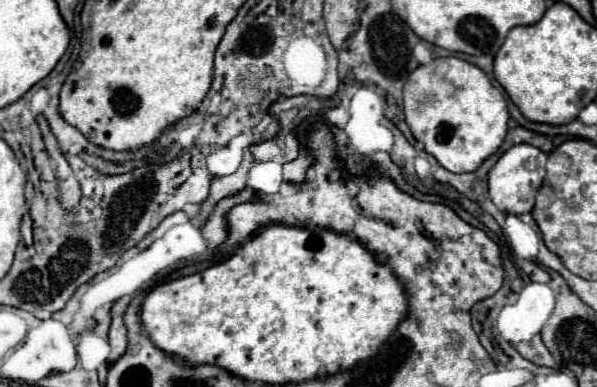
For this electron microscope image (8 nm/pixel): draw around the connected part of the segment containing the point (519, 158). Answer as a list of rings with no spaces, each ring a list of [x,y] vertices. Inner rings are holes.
[[[516,144],[510,150],[506,150],[488,172],[490,200],[506,214],[520,216],[520,214],[532,212],[534,198],[544,178],[546,178],[546,154],[540,148],[534,148],[530,144]]]

